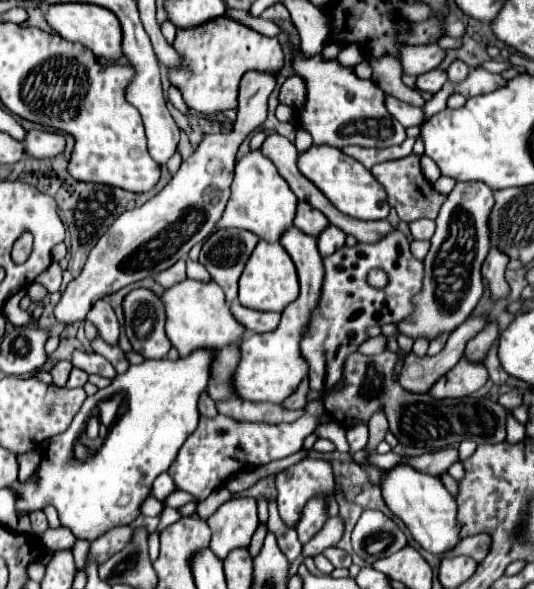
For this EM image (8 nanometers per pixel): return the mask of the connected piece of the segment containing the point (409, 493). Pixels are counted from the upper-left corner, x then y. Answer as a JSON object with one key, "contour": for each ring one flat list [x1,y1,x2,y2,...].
{"contour":[[402,464,386,474,384,482,380,484,380,490,390,512,406,524,412,538,424,550,440,556,448,552,452,546,456,546,458,536,460,536,460,524,456,520,458,508,456,508,454,496,442,486,438,476,430,476,430,474,418,472,416,468,408,464]]}

